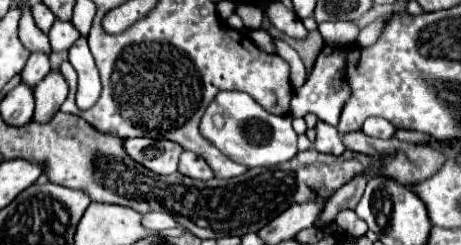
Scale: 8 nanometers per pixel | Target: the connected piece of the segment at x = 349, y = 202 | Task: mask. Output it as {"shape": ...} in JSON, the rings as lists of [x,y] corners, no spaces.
{"shape":[[[360,173],[356,175],[352,181],[348,181],[348,185],[340,187],[326,203],[322,215],[318,217],[318,221],[334,221],[336,213],[342,211],[342,209],[354,209],[356,203],[360,201],[360,197],[364,195],[364,187],[368,183],[368,175],[366,173]]]}

